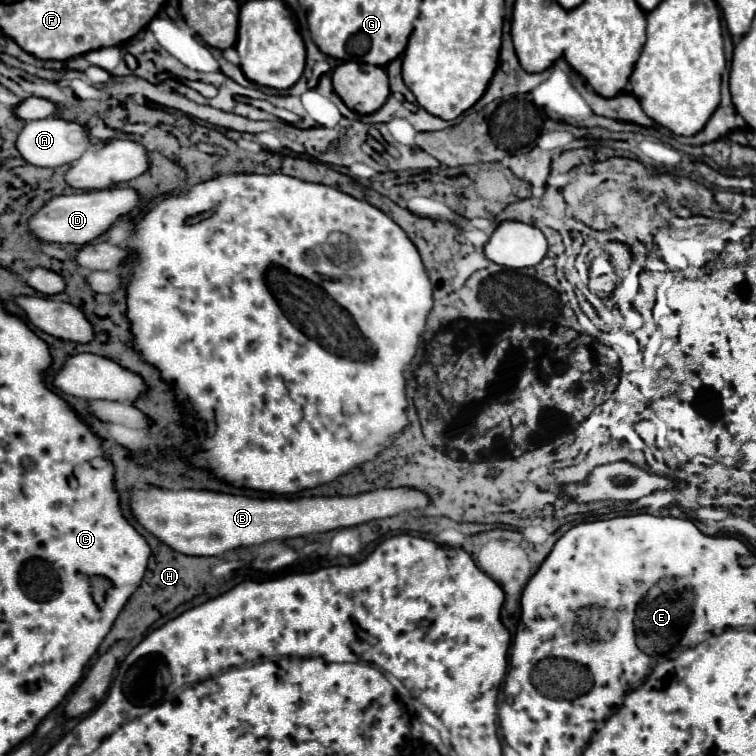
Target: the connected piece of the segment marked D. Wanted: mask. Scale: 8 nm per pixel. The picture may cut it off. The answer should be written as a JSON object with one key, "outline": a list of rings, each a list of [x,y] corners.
{"outline":[[[130,186],[94,190],[94,192],[72,194],[72,196],[56,196],[30,220],[30,228],[40,240],[82,246],[106,234],[120,216],[130,214],[134,208],[138,208],[138,204],[140,204],[140,194]]]}

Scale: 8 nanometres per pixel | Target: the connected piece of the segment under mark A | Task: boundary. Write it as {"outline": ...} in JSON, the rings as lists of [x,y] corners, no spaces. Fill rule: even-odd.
{"outline":[[[50,116],[50,118],[26,122],[26,126],[22,128],[16,140],[16,148],[22,154],[22,158],[34,166],[60,168],[64,164],[72,164],[74,160],[78,160],[78,156],[82,156],[82,152],[90,148],[90,140],[84,126],[80,126],[78,122],[68,122],[64,118]]]}

